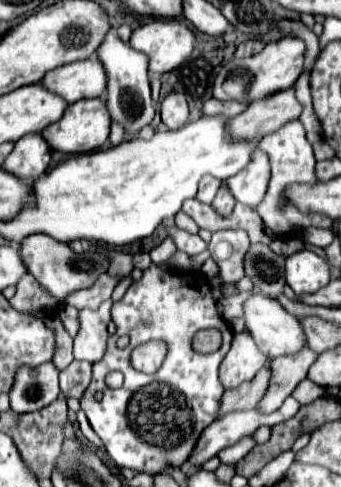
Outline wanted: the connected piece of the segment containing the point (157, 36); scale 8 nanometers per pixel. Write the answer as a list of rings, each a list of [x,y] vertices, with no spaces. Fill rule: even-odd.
[[[151,21],[133,31],[131,47],[149,57],[149,71],[161,75],[177,69],[193,53],[195,33],[183,21]]]

